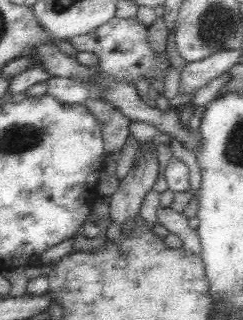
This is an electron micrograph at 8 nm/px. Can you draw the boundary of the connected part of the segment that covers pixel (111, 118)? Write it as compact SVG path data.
M91 99L85 107L99 123L106 156L120 152L130 139L129 126L132 121L111 102Z

